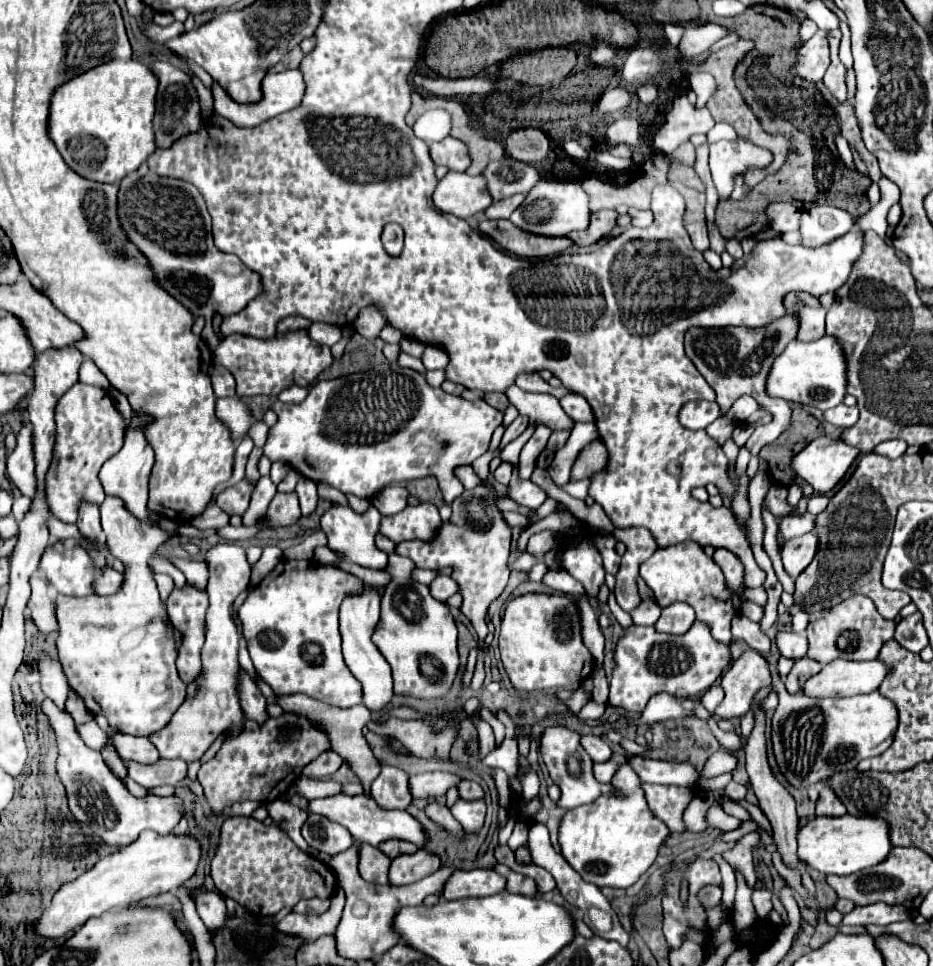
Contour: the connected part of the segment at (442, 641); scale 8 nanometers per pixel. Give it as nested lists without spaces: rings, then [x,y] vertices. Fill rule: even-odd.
[[[390,554],[388,556],[388,572],[392,574],[392,582],[386,586],[384,598],[382,598],[382,614],[380,614],[380,622],[374,630],[374,644],[378,646],[378,650],[382,652],[382,656],[388,660],[388,664],[392,666],[392,678],[394,678],[394,694],[398,696],[414,696],[420,700],[440,700],[446,698],[446,694],[450,692],[454,678],[458,674],[458,650],[456,650],[456,624],[454,618],[448,610],[448,606],[444,602],[438,602],[430,596],[428,586],[422,584],[414,584],[408,582],[406,578],[410,578],[414,564],[408,558],[402,558],[398,554]]]

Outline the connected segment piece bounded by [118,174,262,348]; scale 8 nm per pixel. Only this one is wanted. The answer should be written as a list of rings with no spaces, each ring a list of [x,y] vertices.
[[[136,174],[126,176],[120,182],[120,190],[118,190],[118,220],[120,220],[120,226],[126,232],[128,240],[148,260],[148,268],[152,270],[156,284],[160,288],[164,288],[174,300],[184,304],[192,312],[194,318],[202,316],[206,320],[206,326],[202,330],[202,340],[210,348],[214,348],[218,344],[218,338],[212,332],[212,318],[216,314],[220,314],[220,316],[236,314],[252,298],[256,298],[262,292],[258,274],[248,270],[234,254],[224,254],[214,246],[212,232],[210,232],[210,216],[206,212],[204,198],[192,184],[174,180],[174,178],[162,178],[156,174],[146,174],[142,178],[138,178]]]

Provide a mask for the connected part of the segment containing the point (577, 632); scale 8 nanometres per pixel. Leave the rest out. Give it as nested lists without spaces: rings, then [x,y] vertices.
[[[522,594],[508,602],[500,628],[500,660],[514,686],[520,692],[566,688],[590,678],[594,658],[582,642],[580,610],[574,598],[566,594]]]

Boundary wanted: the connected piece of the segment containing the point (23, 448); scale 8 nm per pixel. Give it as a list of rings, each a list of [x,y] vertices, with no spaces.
[[[20,408],[24,412],[22,418],[22,428],[16,434],[16,450],[8,456],[8,476],[10,480],[16,484],[16,488],[28,496],[34,498],[36,496],[36,462],[34,462],[34,442],[32,442],[32,424],[28,422],[26,410]]]

